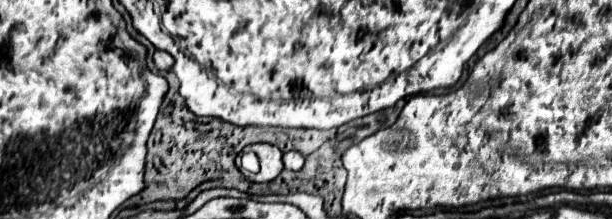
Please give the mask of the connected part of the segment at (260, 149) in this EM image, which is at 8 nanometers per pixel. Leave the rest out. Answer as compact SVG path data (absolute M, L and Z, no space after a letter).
M255 143L255 145L245 147L243 151L255 151L261 159L261 171L249 173L239 165L239 157L237 157L237 167L245 179L249 179L253 183L269 183L269 181L277 179L277 175L283 171L283 153L279 151L279 147L269 145L269 143Z

